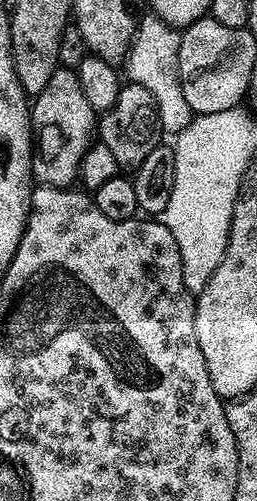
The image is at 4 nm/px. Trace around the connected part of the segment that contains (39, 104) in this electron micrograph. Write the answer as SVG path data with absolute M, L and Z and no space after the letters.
M59 67L54 74L50 74L50 82L46 82L46 87L31 101L30 111L34 141L32 175L35 183L49 188L72 188L77 183L82 158L98 132L98 114L92 109L90 102L86 102L86 94L82 94L82 82L77 78L75 71Z

